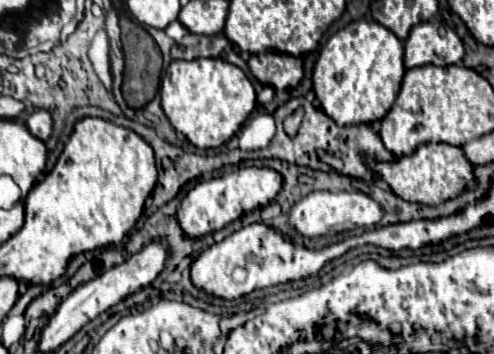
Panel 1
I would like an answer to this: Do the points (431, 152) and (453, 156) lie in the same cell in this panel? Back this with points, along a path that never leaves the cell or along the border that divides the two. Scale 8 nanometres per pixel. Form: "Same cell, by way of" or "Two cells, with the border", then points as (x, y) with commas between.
Same cell, by way of (448, 151)

